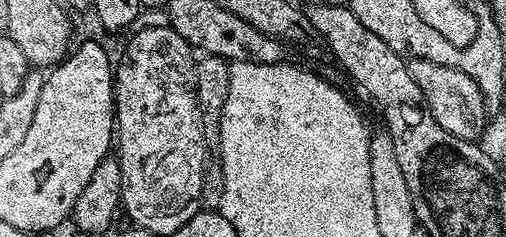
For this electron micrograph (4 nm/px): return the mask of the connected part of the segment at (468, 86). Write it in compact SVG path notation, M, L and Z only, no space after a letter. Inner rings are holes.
M421 57L411 58L408 61L408 70L414 83L418 83L418 87L422 89L424 104L428 113L434 115L438 127L442 127L442 131L450 131L450 135L458 135L467 141L476 141L484 129L484 120L490 116L490 110L484 104L484 96L478 83L474 83L470 75L454 67L446 67L442 63L434 63Z

